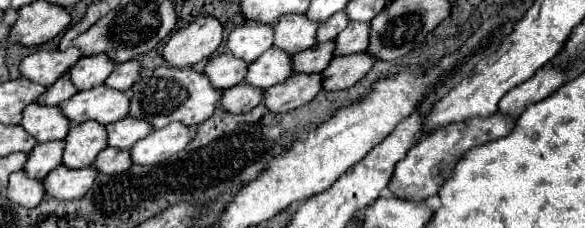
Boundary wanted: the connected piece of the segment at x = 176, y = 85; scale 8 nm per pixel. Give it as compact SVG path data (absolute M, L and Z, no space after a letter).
M161 66L161 68L155 68L151 74L141 76L137 84L131 86L129 92L131 92L129 116L145 120L155 130L171 122L181 122L185 126L197 126L213 114L221 98L221 90L213 88L211 82L203 74L191 68L173 68L173 66Z

